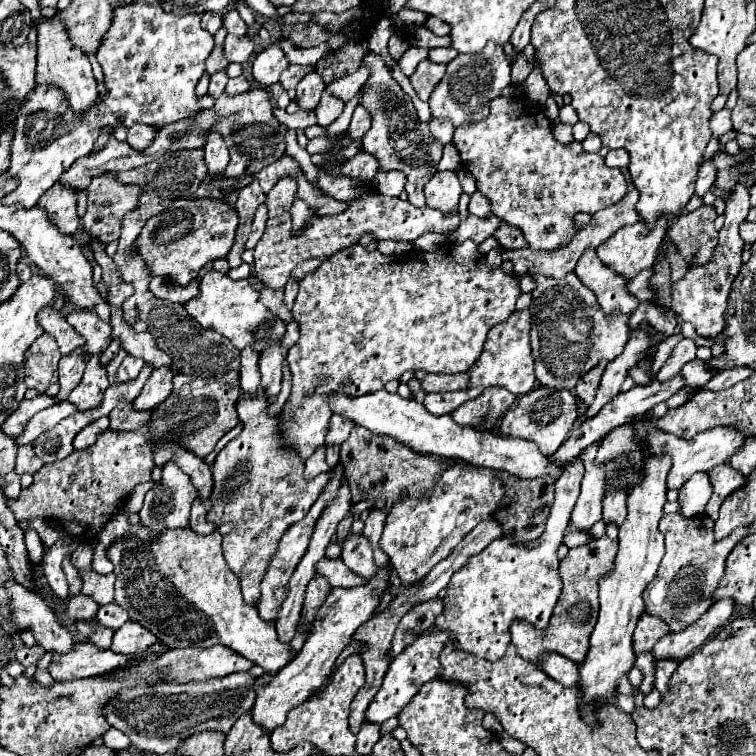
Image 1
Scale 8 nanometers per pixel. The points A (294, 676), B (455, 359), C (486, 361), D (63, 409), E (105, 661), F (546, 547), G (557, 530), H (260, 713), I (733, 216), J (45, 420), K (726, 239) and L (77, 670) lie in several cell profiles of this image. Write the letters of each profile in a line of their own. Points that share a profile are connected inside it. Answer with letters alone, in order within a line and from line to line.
A H
B
C
D J
E L
F G
I K

